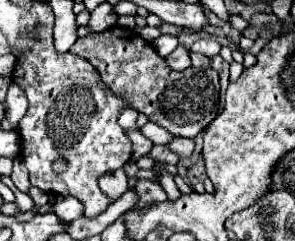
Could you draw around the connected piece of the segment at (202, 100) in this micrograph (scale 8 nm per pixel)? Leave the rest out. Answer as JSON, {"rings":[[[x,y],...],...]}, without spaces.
{"rings":[[[113,26],[99,34],[87,34],[71,46],[71,52],[89,60],[111,92],[123,96],[133,110],[145,114],[173,136],[195,138],[217,116],[219,74],[213,68],[187,68],[183,72],[167,68],[165,58],[135,30]]]}

